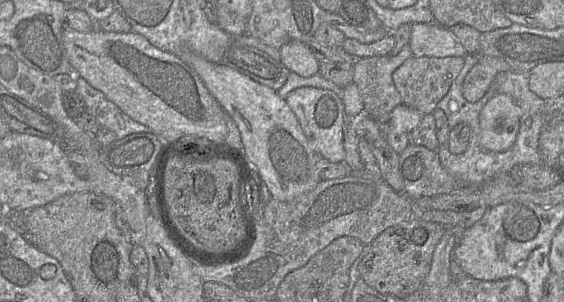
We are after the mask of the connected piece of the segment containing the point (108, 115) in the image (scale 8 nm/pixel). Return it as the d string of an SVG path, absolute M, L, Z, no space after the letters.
M76 77L76 84L75 93L85 103L86 111L95 118L100 128L114 132L117 139L135 133L151 132L149 127L130 118L82 77Z

